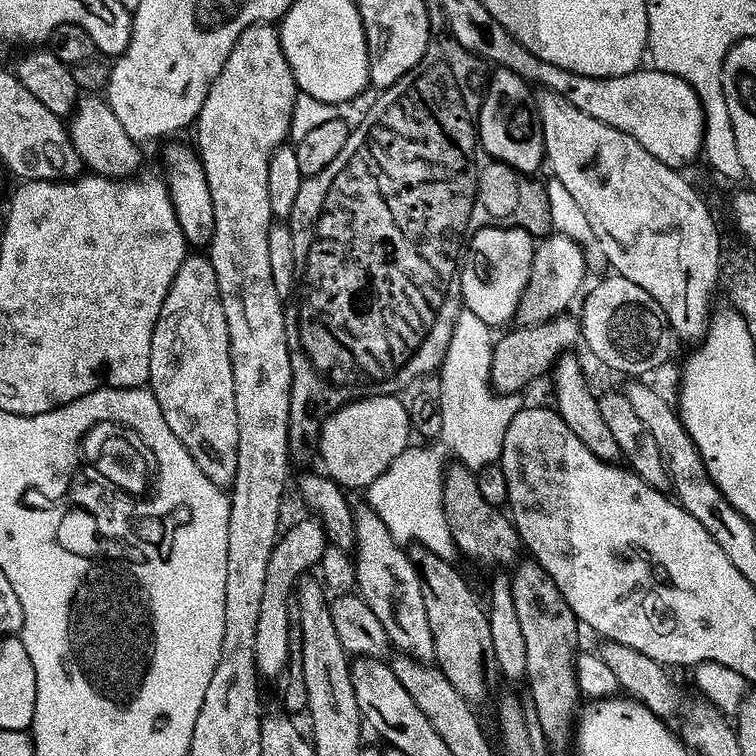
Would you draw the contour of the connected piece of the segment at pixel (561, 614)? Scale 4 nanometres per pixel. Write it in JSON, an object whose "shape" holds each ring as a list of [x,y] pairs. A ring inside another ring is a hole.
{"shape":[[[524,559],[515,565],[516,573],[511,573],[510,579],[514,610],[518,610],[518,623],[522,625],[522,638],[526,642],[526,685],[545,738],[552,744],[564,744],[567,740],[569,743],[582,700],[574,663],[578,621],[544,567],[537,560]]]}

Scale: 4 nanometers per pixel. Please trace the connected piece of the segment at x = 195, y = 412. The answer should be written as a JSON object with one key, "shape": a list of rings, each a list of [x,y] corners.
{"shape":[[[204,254],[185,255],[182,266],[178,266],[178,274],[174,274],[174,282],[166,294],[166,302],[162,302],[162,310],[158,314],[158,322],[154,326],[154,338],[150,338],[150,374],[147,387],[154,394],[158,406],[162,410],[162,418],[166,418],[166,426],[170,426],[172,439],[180,444],[192,455],[196,468],[205,477],[207,483],[216,485],[217,489],[224,490],[231,485],[238,470],[238,406],[234,406],[234,370],[232,369],[232,355],[230,354],[230,334],[226,326],[226,314],[222,310],[222,298],[218,290],[218,278],[214,274],[211,259]]]}

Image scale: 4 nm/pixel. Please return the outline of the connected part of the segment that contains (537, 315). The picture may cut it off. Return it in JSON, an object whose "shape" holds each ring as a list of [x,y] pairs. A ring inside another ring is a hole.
{"shape":[[[549,234],[543,237],[543,239],[535,245],[532,253],[532,269],[530,270],[530,278],[528,279],[528,289],[520,296],[520,305],[516,307],[514,317],[515,323],[520,326],[545,324],[546,321],[553,320],[555,316],[567,313],[569,309],[571,309],[568,307],[571,306],[572,299],[574,299],[576,295],[579,297],[582,289],[585,287],[584,272],[586,273],[584,252],[578,242],[574,242],[570,238],[559,234]]]}

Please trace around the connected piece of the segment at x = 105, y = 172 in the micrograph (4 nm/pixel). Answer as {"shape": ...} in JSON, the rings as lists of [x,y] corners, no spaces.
{"shape":[[[96,94],[81,95],[75,101],[71,120],[72,124],[70,122],[67,125],[68,135],[71,136],[73,148],[80,156],[83,167],[89,173],[109,178],[132,178],[141,171],[141,145],[132,140],[126,130],[122,130],[122,122],[114,118],[114,110],[110,110],[107,99]]]}

